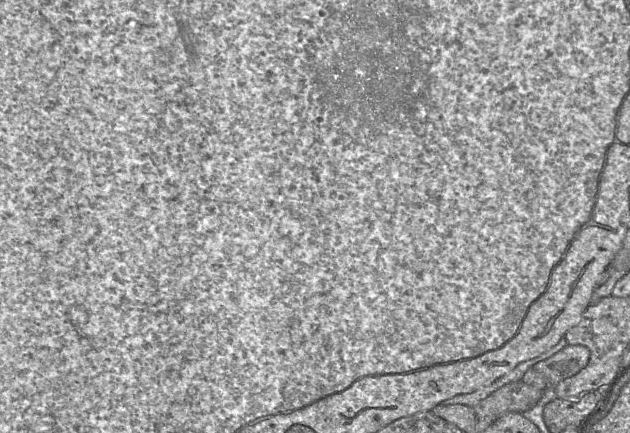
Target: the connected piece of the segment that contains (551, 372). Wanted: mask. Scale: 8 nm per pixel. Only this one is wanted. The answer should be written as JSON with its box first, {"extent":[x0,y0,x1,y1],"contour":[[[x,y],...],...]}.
{"extent":[533,345,590,386],"contour":[[[567,345],[552,357],[536,363],[533,368],[547,378],[548,386],[581,371],[589,362],[590,350],[583,345]]]}

